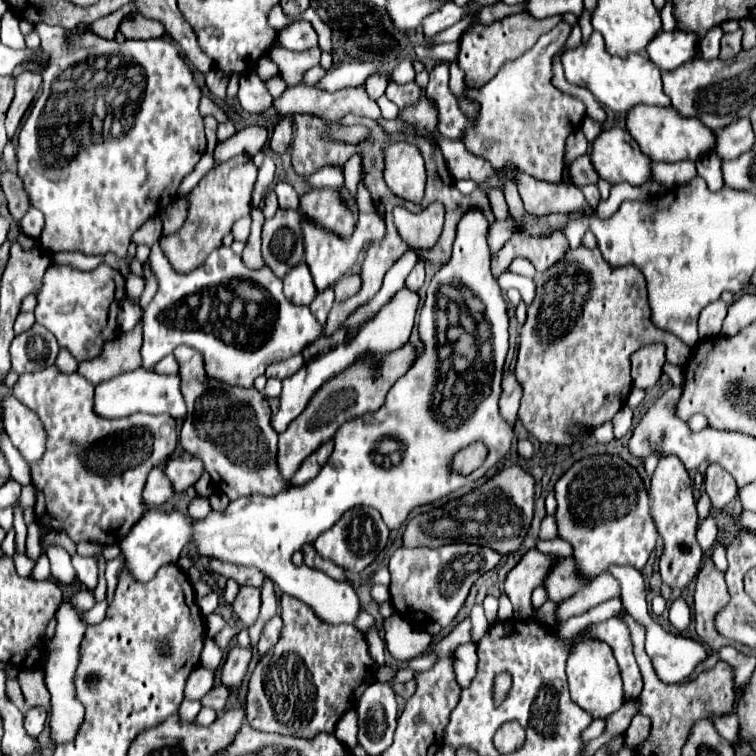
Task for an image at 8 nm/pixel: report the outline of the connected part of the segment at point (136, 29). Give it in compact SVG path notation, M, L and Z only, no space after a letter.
M130 12L122 18L118 32L122 32L128 40L150 40L164 36L162 24L158 24L156 20L148 20L136 12Z

